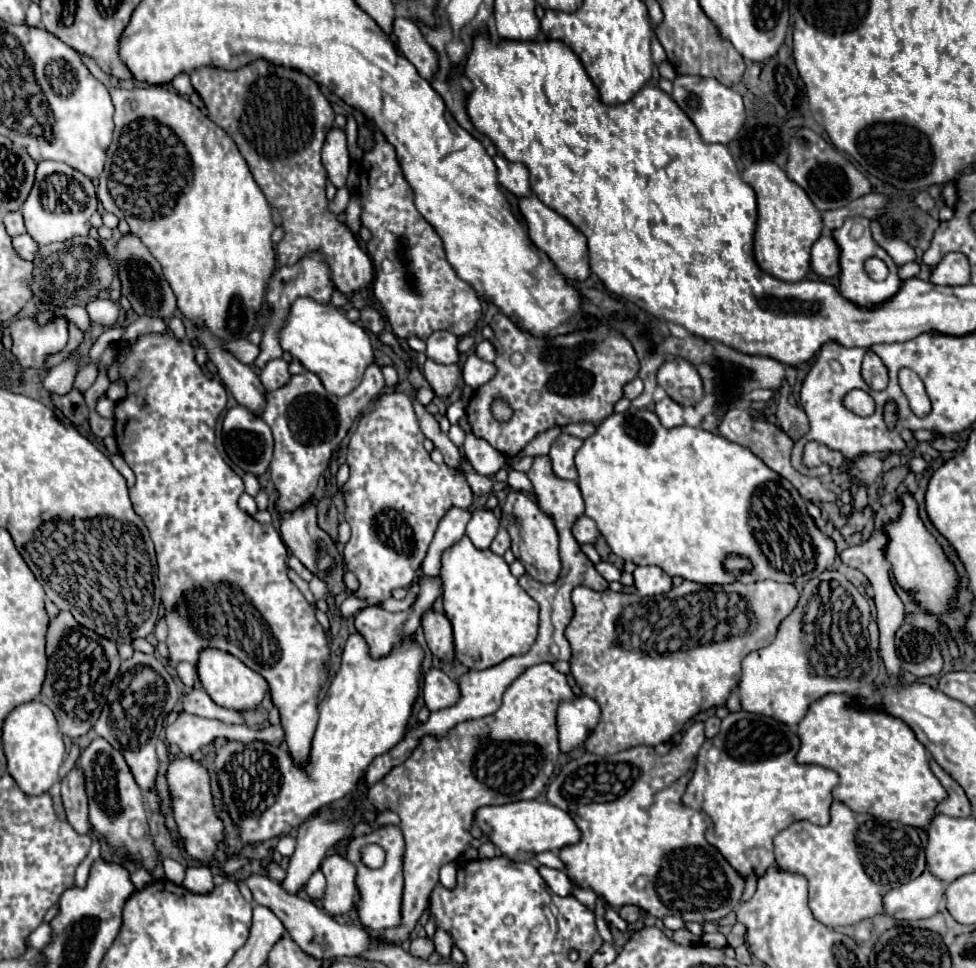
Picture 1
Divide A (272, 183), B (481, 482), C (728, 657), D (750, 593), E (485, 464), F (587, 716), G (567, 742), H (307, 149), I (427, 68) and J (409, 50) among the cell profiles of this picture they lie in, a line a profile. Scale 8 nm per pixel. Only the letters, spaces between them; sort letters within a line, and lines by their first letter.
A H
B
C D
E
F G
I J

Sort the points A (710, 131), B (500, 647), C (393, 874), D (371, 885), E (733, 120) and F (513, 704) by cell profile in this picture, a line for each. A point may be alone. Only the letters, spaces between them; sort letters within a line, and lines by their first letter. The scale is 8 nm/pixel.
A E
B
C D
F

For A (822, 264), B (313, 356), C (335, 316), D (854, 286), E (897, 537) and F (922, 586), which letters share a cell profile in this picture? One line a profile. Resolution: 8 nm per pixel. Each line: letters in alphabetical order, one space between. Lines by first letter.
A
B C
D
E F

